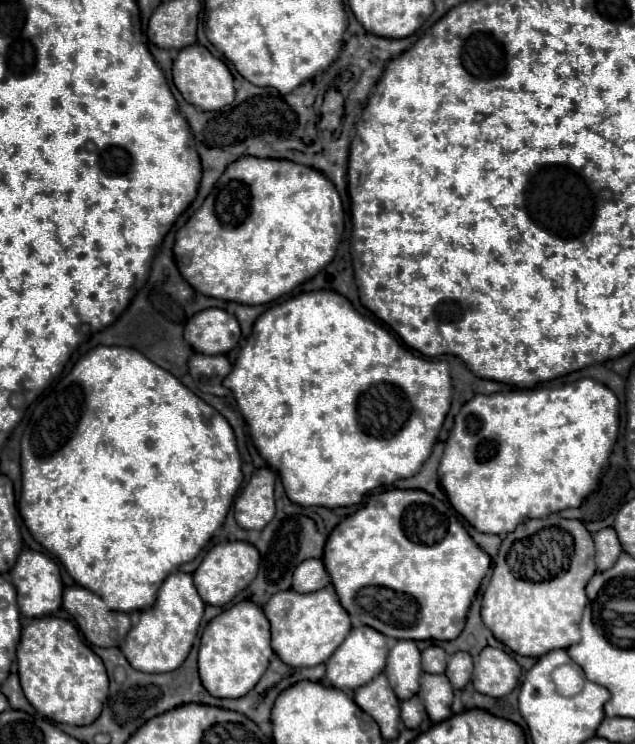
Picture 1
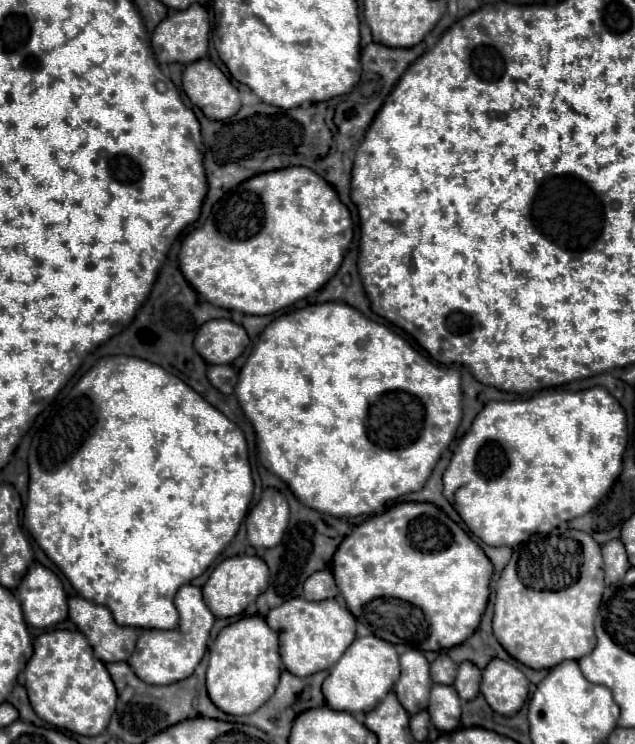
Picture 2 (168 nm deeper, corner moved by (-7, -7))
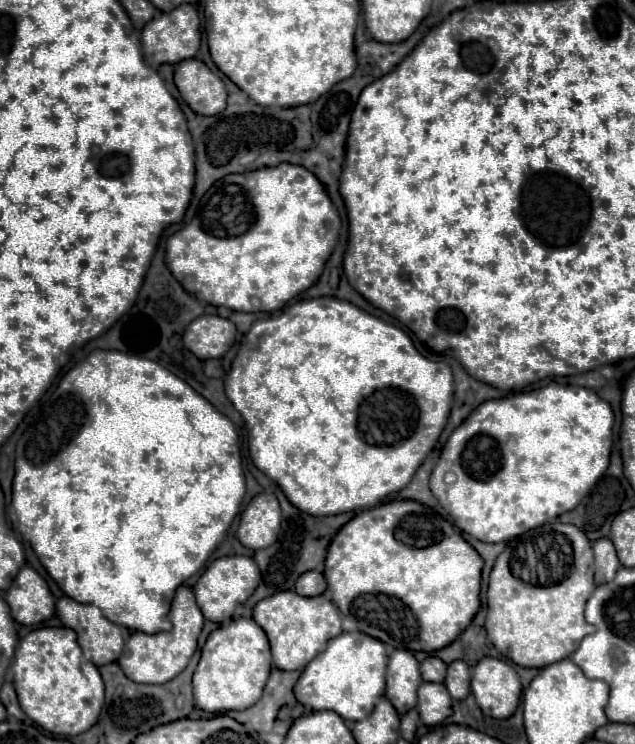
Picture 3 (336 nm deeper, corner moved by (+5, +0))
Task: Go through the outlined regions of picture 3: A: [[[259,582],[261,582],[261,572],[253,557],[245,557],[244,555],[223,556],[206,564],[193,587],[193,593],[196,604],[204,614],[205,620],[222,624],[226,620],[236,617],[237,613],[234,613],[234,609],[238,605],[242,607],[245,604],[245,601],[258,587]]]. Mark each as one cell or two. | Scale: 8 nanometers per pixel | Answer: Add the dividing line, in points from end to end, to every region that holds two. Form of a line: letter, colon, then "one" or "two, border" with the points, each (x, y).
A: one

